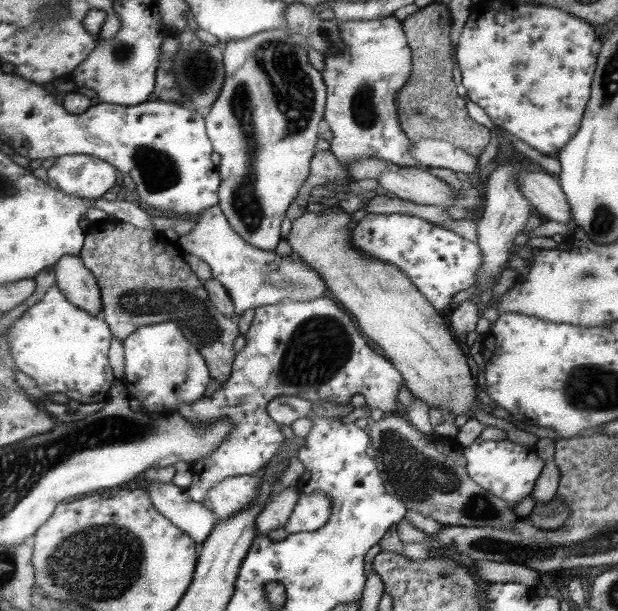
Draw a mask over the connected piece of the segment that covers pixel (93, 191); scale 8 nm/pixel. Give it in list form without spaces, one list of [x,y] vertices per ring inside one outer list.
[[[86,154],[57,157],[47,168],[47,176],[58,184],[58,189],[68,196],[98,201],[116,186],[116,167],[104,159]]]

